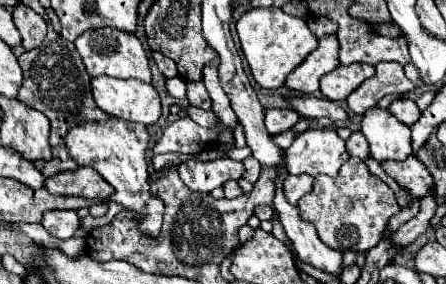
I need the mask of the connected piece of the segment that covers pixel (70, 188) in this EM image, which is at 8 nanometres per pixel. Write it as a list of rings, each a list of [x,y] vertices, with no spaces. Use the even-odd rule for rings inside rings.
[[[77,167],[73,171],[61,171],[45,179],[45,189],[51,195],[77,195],[109,199],[113,195],[111,185],[91,167]]]

